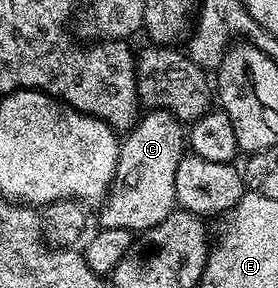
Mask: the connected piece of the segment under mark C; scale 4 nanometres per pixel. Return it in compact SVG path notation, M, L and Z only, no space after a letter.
M152 109L123 136L116 175L99 208L101 228L126 229L143 233L156 227L174 210L176 202L176 174L180 159L186 154L186 127L170 111Z

